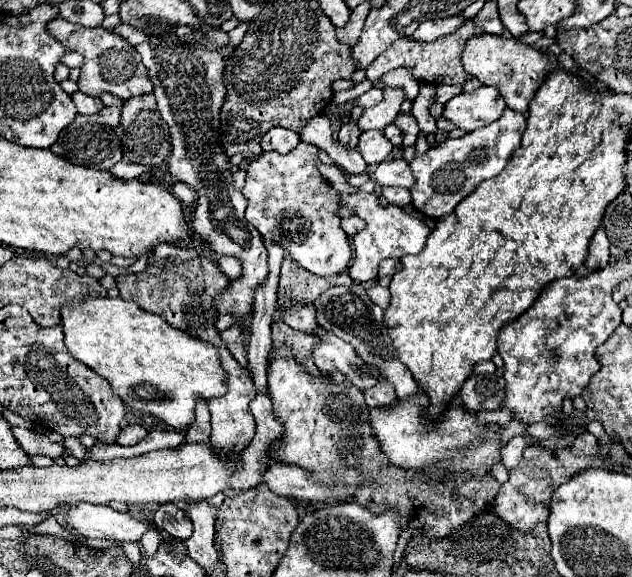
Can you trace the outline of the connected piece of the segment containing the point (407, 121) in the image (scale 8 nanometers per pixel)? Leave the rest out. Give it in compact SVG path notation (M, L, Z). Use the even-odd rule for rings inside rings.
M400 114L394 124L402 130L402 148L408 148L408 146L414 146L416 138L418 138L418 124L416 120L410 116L410 114Z

